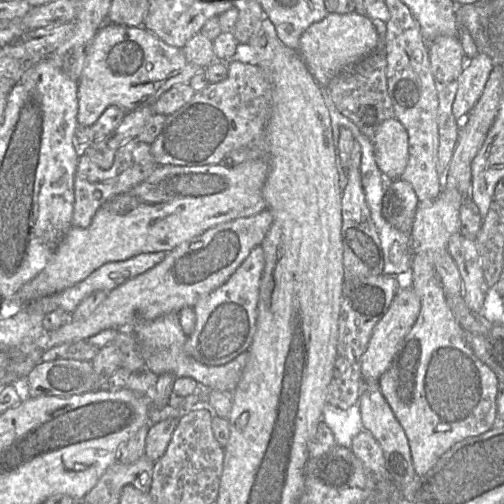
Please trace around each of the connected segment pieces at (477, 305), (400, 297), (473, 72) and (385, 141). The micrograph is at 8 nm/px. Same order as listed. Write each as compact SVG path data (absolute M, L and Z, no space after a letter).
M460 232L448 240L447 251L456 262L463 281L463 298L473 311L481 313L488 291L484 279L480 255L475 240L466 238Z
M411 286L401 288L395 295L388 311L373 329L370 341L361 360L362 386L377 382L390 367L392 360L404 337L410 331L419 315L421 301Z
M482 52L466 63L453 103L453 115L457 121L466 119L480 99L493 68L491 58Z
M396 118L383 121L372 139L375 160L382 174L391 180L400 178L408 162L408 134Z

